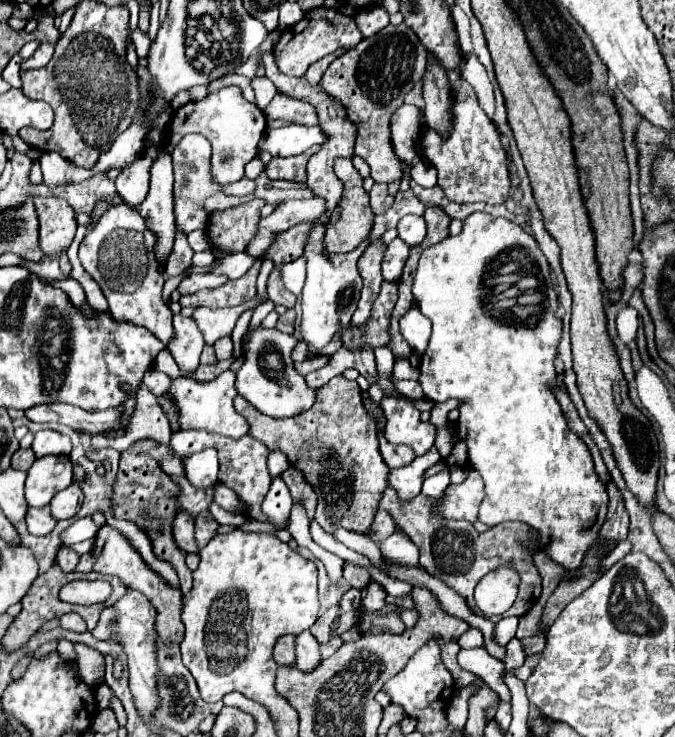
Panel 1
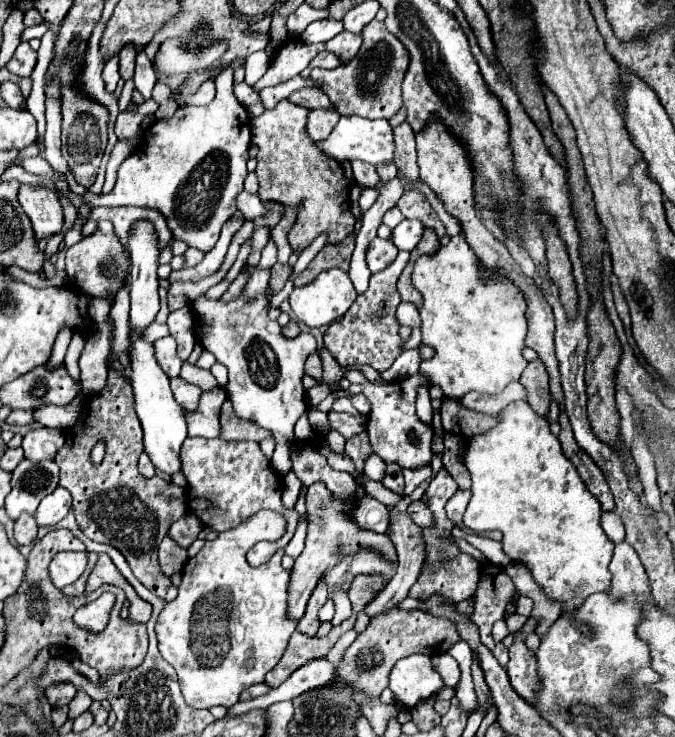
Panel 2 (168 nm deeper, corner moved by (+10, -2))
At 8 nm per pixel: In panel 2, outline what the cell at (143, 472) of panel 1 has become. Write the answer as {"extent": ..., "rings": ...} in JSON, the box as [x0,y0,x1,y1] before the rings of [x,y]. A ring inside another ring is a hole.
{"extent":[55,370,187,602],"rings":[[[109,370],[105,388],[97,396],[85,398],[79,422],[65,430],[65,446],[55,456],[55,462],[61,468],[59,486],[71,492],[75,518],[83,534],[91,540],[119,548],[133,574],[151,592],[169,602],[177,596],[177,588],[167,576],[161,576],[157,544],[165,538],[171,524],[187,514],[187,496],[183,488],[167,480],[141,476],[137,470],[141,454],[141,422],[133,412],[131,384],[127,384],[119,372]],[[99,438],[107,442],[107,454],[101,466],[93,466],[89,462],[89,452]]]}

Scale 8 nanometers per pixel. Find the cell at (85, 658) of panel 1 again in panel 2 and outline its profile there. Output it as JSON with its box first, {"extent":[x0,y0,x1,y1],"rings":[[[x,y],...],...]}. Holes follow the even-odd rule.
{"extent":[69,690,91,718],"rings":[[[79,690],[77,694],[75,694],[75,698],[71,700],[71,704],[69,704],[69,718],[77,718],[79,714],[83,714],[83,712],[87,712],[89,710],[89,706],[91,706],[91,698],[89,698],[89,694],[85,694],[83,690]]]}

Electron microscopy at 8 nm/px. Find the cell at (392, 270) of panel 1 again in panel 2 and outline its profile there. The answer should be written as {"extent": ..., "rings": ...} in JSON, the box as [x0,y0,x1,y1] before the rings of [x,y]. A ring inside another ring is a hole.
{"extent":[367,240,397,272],"rings":[[[373,240],[367,250],[367,264],[371,272],[381,272],[385,270],[395,258],[397,258],[397,246],[391,240]]]}

